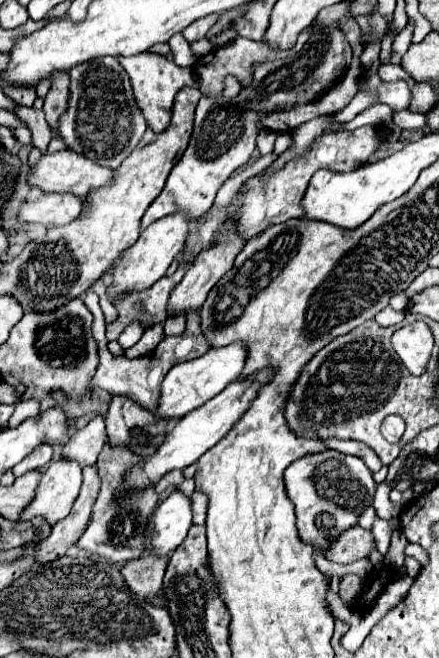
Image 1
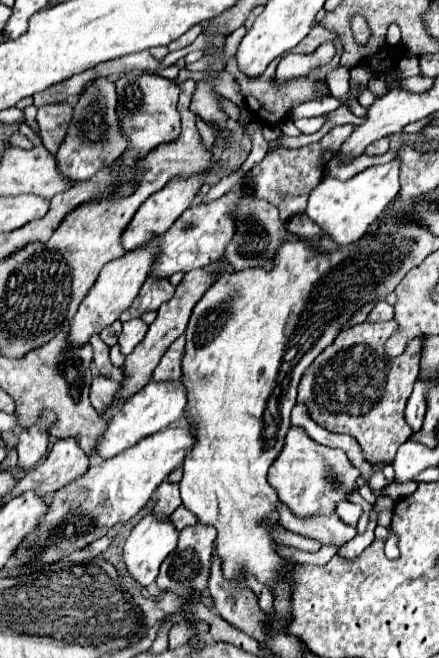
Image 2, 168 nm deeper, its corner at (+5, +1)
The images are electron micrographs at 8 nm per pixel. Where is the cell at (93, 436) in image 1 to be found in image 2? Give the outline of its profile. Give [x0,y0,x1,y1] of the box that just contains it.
[3,438,89,504]

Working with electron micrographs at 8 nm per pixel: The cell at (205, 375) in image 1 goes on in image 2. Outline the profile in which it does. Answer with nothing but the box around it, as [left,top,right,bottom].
[95,380,187,460]

